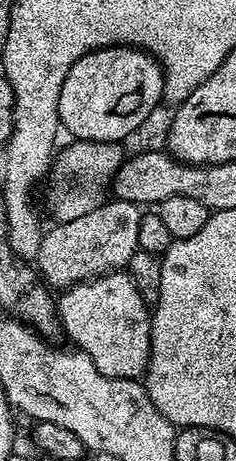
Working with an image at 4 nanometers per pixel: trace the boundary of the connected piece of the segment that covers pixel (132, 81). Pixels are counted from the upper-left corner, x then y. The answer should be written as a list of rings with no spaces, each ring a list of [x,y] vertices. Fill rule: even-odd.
[[[105,47],[88,53],[68,69],[64,85],[58,94],[58,122],[75,140],[118,143],[125,141],[163,102],[162,90],[166,77],[162,65],[145,49],[136,47]]]

